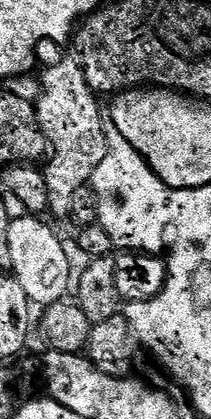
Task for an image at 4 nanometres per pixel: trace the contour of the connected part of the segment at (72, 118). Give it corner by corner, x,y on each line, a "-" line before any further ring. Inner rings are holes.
79,59
60,60
44,72
40,84
44,93
35,101
36,113
50,145
48,168
43,169
51,196
50,212
71,217
74,194
95,177
108,153
108,137
97,93
86,82
-
52,160
52,161
51,161

